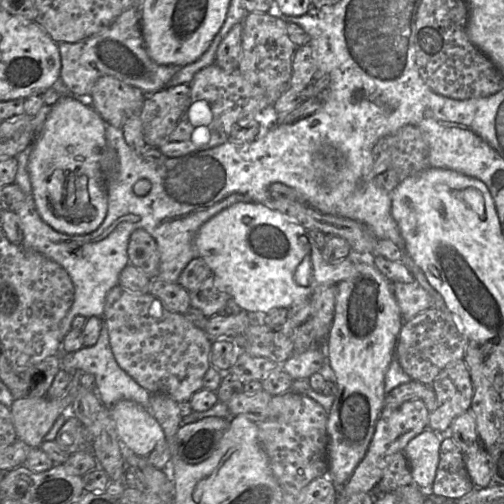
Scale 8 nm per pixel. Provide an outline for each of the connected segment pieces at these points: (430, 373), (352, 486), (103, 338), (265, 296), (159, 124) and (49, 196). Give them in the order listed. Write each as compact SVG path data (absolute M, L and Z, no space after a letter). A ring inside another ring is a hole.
M430 307L403 322L395 347L395 357L412 380L429 386L446 365L463 358L465 342L451 312L448 309Z
M412 399L405 401L395 409L383 408L376 424L368 449L348 481L340 486L339 494L353 495L360 492L371 492L380 481L389 459L402 452L407 443L427 428L429 411L423 400Z
M103 322L97 343L90 347L82 347L73 353L62 353L60 357L60 369L74 373L81 370L84 373L91 373L95 376L96 392L107 408L111 408L120 400L134 401L146 409L149 408L150 395L147 390L142 388L132 377L130 377L117 363L113 355L107 326Z
M238 202L228 208L222 210L208 221L206 221L198 230L194 238L194 248L196 256L201 257L210 267L214 277L215 285L226 292L231 299L233 299L240 308L248 313L267 313L274 308L288 309L295 301L309 301L314 290L319 286L335 286L340 281L349 278L354 273L355 265L348 257L338 262L327 262L324 260L321 249L316 242L309 236L306 229L301 226L298 221L291 217L268 208L262 203L253 202Z
M189 84L167 86L146 95L140 116L147 145L159 149L165 143L188 106L190 97Z
M67 94L52 106L34 139L35 147L28 159L33 198L41 219L57 232L90 234L106 217L108 197L101 169L101 159L106 150L105 124L92 106Z

